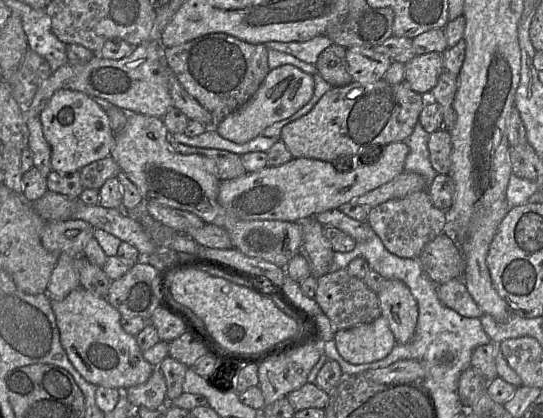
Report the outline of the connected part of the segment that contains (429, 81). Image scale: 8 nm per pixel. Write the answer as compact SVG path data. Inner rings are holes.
M430 52L417 55L405 64L404 82L413 91L429 97L443 70L443 53Z

